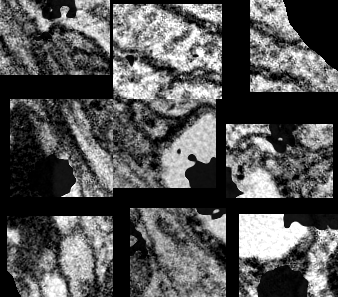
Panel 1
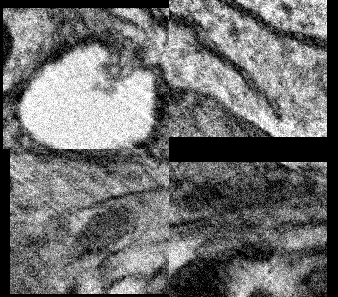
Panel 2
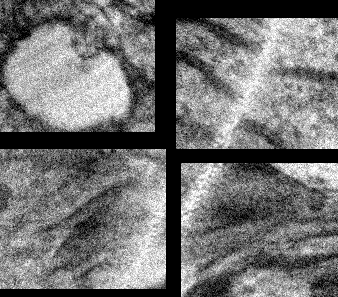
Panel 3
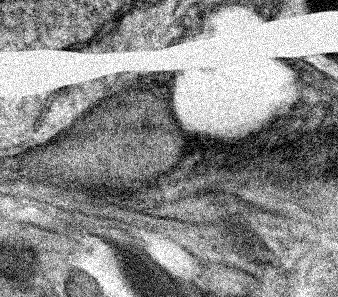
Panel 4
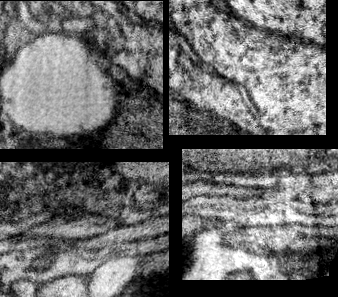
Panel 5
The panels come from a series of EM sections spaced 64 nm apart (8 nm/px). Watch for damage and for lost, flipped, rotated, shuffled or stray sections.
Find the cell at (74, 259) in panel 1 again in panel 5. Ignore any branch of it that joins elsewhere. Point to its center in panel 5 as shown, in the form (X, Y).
(70, 289)

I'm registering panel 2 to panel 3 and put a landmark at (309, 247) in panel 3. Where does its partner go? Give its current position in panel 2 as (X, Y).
(295, 240)

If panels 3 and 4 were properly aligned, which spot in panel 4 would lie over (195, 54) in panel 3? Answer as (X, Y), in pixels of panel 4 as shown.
(124, 1)

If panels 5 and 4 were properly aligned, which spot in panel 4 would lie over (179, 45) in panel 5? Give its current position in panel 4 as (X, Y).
(111, 30)

